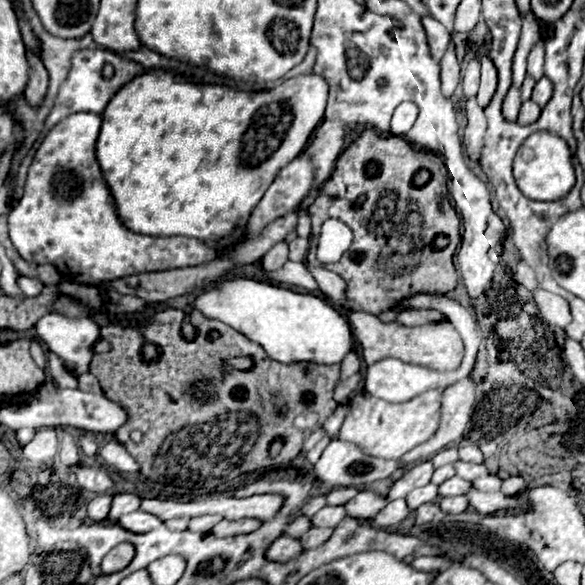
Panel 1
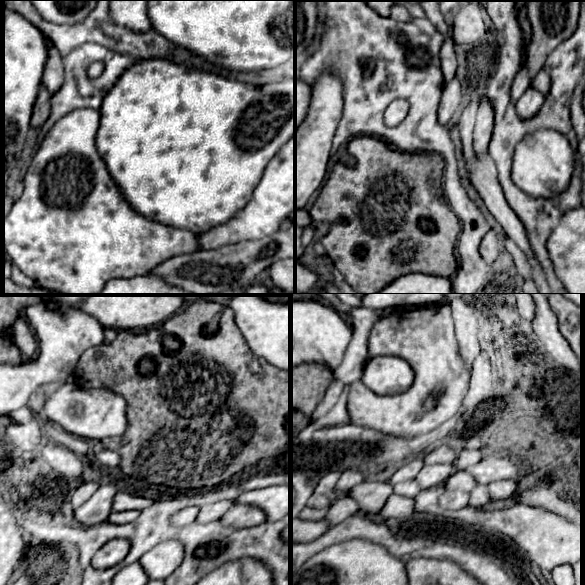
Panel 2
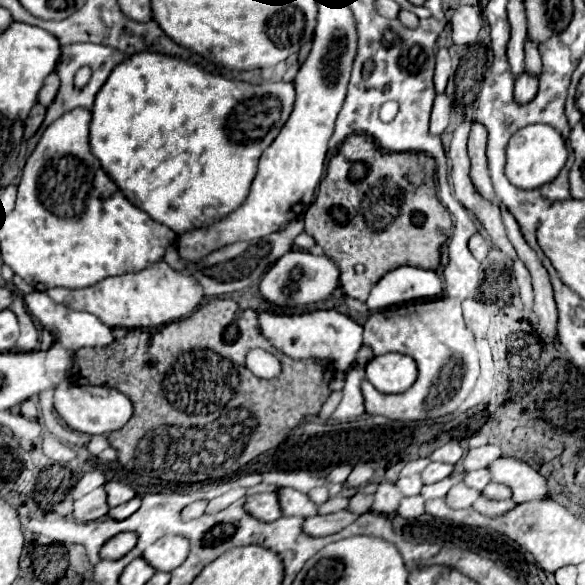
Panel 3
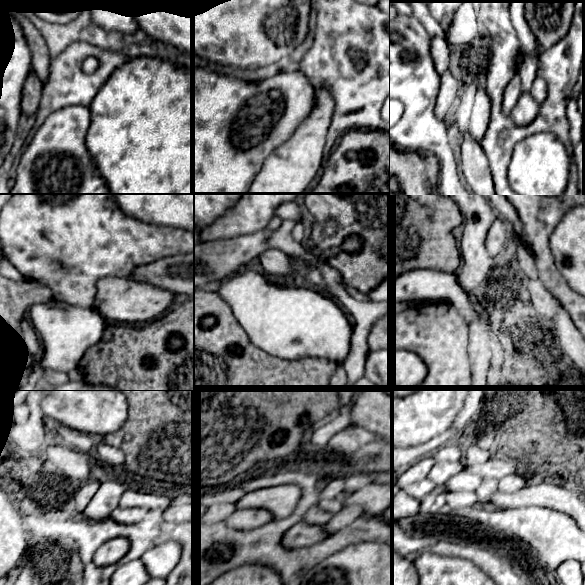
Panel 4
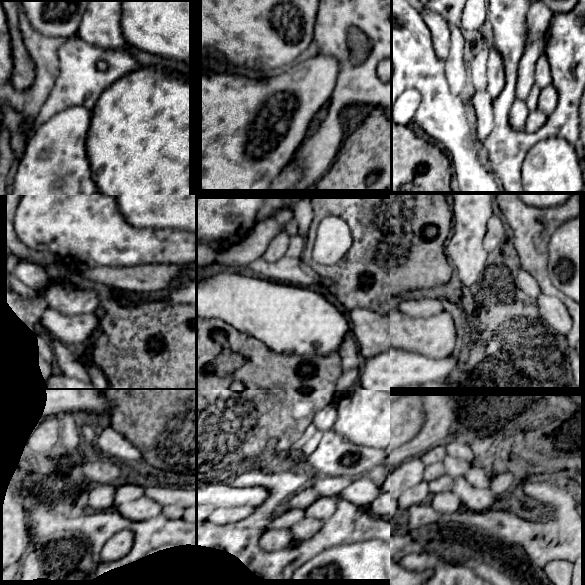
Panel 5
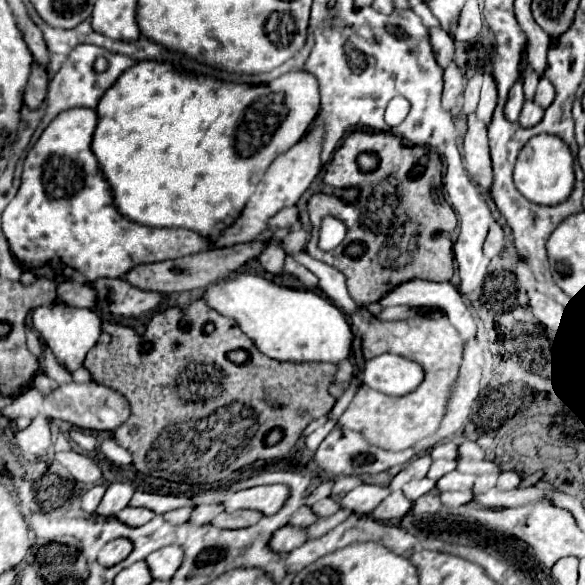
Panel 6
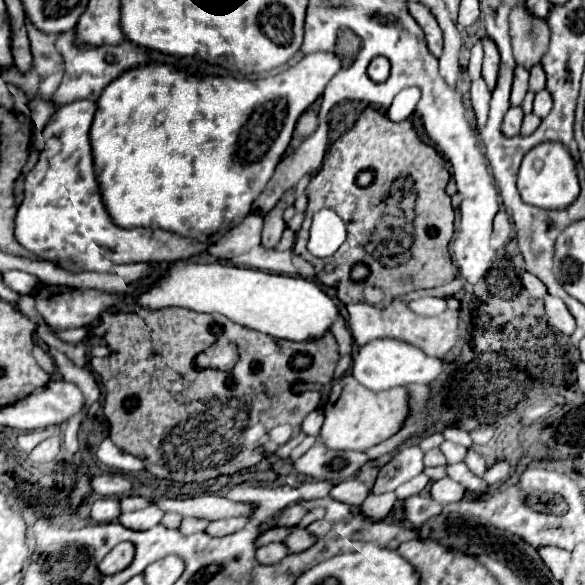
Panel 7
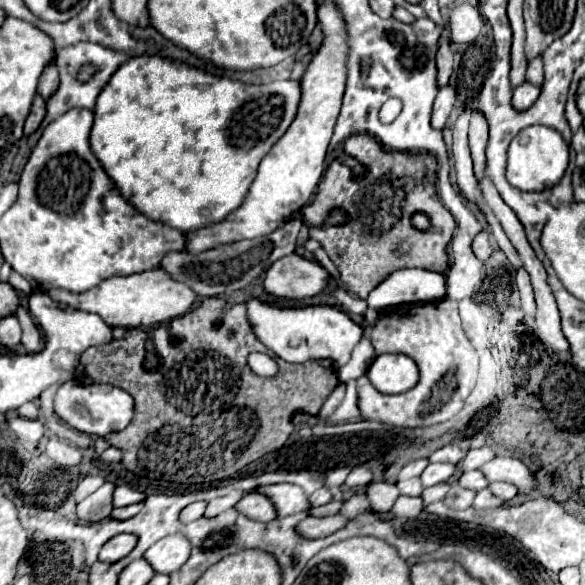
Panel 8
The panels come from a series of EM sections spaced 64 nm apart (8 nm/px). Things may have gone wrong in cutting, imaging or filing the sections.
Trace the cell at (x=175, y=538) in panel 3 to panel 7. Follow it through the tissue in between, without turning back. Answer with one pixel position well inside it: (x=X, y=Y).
(x=161, y=576)

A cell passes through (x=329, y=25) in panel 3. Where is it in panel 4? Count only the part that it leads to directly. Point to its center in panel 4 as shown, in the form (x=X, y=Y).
(x=283, y=176)

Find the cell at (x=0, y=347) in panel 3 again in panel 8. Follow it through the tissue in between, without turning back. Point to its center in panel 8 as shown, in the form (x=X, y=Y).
(x=8, y=332)

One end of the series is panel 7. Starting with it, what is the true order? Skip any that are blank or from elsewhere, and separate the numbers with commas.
7, 5, 1, 6, 4, 2, 8, 3

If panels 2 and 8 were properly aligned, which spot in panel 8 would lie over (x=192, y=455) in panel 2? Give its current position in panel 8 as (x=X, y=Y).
(x=197, y=451)

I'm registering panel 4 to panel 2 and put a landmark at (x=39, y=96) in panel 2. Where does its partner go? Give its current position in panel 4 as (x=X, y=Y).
(x=29, y=93)

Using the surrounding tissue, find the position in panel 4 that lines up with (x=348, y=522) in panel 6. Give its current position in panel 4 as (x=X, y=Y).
(x=354, y=523)

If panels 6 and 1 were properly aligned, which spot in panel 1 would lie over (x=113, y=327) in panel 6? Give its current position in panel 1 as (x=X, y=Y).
(x=116, y=334)

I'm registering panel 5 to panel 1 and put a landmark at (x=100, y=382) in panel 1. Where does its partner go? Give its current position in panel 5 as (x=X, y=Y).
(x=104, y=373)

